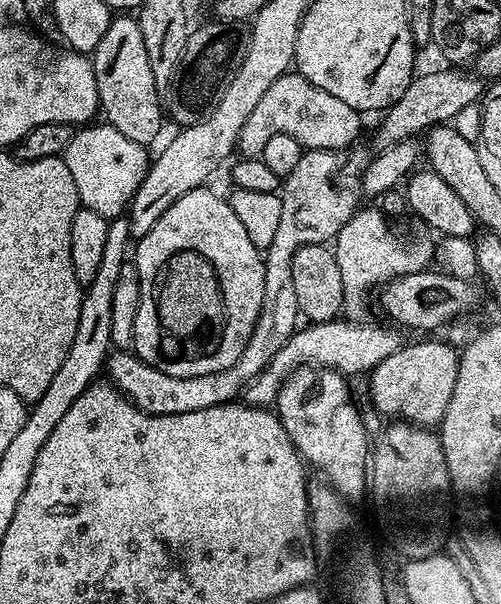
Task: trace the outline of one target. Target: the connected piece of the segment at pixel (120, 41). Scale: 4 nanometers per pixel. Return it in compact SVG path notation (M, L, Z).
M132 17L113 18L110 29L106 29L90 58L103 118L118 129L118 133L130 137L130 141L152 145L164 127L164 119L166 123L166 111L162 106L161 88L154 81L154 73L150 73L150 60L146 58L139 22Z

